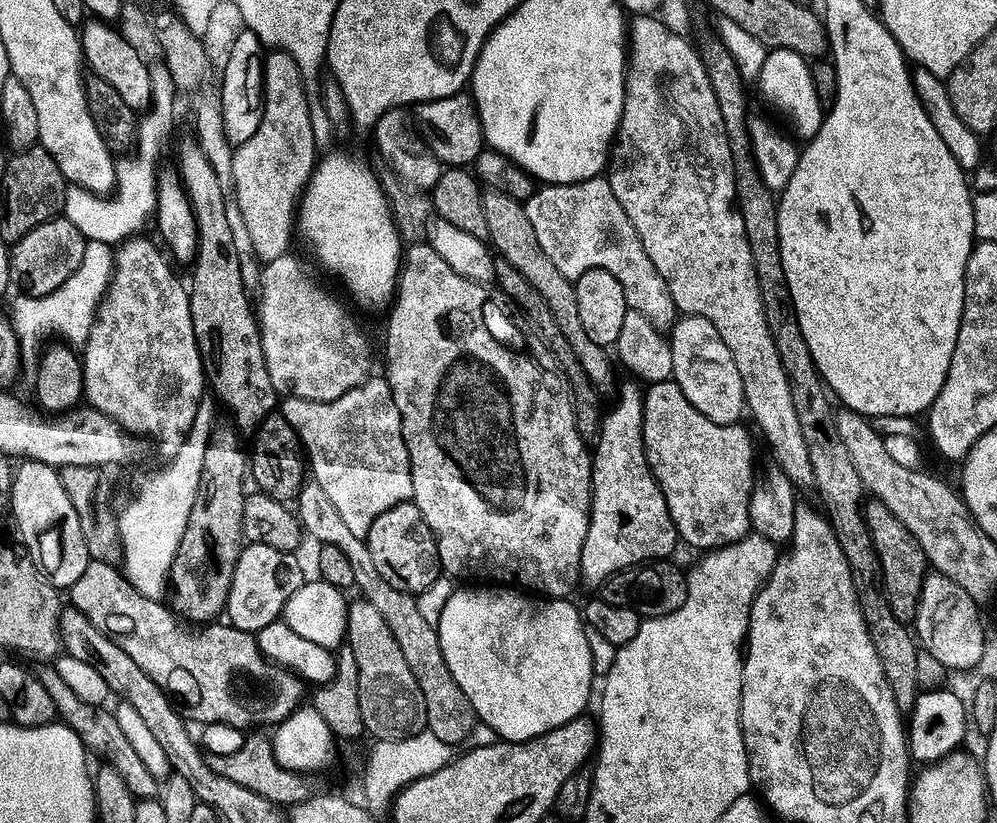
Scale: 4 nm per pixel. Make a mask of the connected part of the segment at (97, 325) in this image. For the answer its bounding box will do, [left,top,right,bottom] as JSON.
[82,238,206,458]

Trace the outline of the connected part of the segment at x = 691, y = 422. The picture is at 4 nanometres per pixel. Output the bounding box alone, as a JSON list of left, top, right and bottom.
[644,380,758,554]

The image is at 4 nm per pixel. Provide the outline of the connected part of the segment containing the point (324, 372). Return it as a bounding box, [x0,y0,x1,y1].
[258,256,373,402]

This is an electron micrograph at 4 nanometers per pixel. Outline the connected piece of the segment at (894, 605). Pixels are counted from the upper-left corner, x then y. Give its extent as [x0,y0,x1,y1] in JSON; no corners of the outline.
[866,502,930,621]

